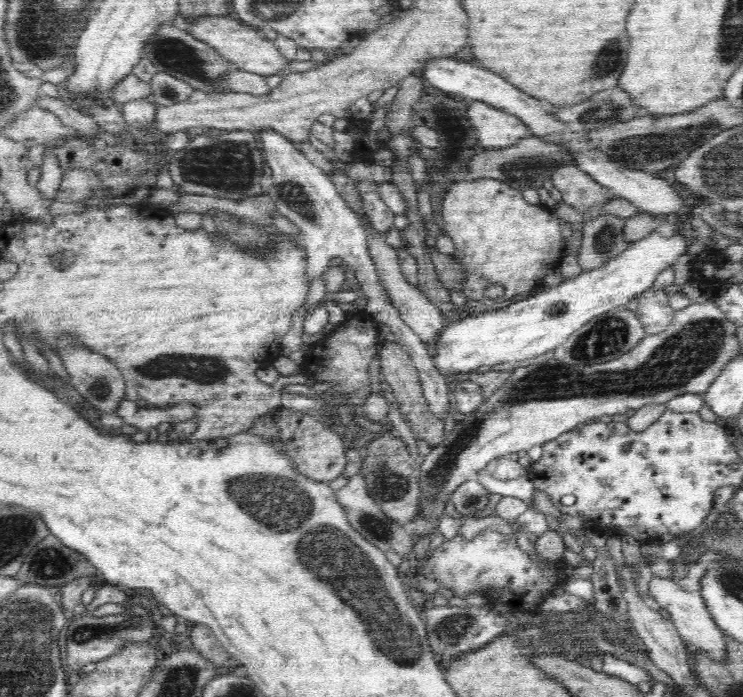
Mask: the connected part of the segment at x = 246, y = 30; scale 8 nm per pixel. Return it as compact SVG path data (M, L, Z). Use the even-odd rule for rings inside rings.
M204 16L204 18L194 18L194 20L175 21L177 25L194 35L198 40L214 47L222 57L233 62L238 69L268 76L277 74L288 63L288 60L280 53L274 41L263 37L259 29L246 23L238 22L236 19L222 16Z

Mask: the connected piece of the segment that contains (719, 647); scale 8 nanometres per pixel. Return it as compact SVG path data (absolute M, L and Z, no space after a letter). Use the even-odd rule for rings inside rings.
M652 578L650 586L648 586L648 594L652 596L660 607L670 613L670 620L676 625L676 629L685 644L695 646L698 650L704 650L710 658L724 664L727 652L727 643L724 640L726 634L716 624L714 617L710 615L707 605L700 594L686 592L676 583L675 580L668 578Z

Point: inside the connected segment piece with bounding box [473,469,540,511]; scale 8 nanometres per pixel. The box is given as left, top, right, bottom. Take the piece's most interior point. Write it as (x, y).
(522, 487)

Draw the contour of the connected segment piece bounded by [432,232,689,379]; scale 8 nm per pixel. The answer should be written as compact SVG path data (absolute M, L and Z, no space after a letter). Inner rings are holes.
M652 232L647 238L632 242L630 248L617 255L614 260L606 262L604 266L598 266L594 270L582 271L574 278L564 280L554 287L543 288L535 295L512 303L504 308L482 309L472 315L468 315L459 321L447 322L441 330L434 344L433 361L436 370L446 379L453 379L461 373L476 371L480 366L494 366L499 362L525 361L541 354L553 351L560 346L575 330L584 326L586 322L616 309L621 304L626 305L632 298L646 292L653 285L654 279L666 268L672 267L676 259L689 247L689 242L682 235L674 235L664 238Z

